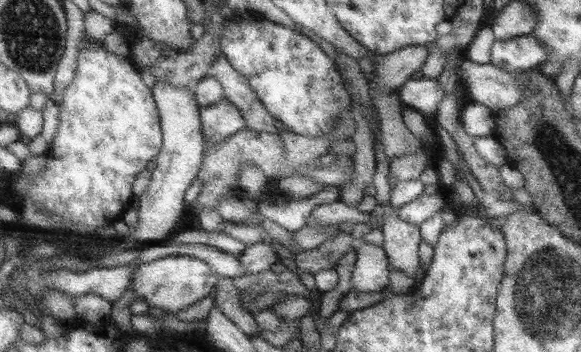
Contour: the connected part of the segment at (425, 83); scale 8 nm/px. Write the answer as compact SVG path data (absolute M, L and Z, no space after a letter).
M437 77L429 79L409 79L399 90L401 101L405 106L415 108L426 118L435 117L439 104L444 100L446 91L439 85Z

